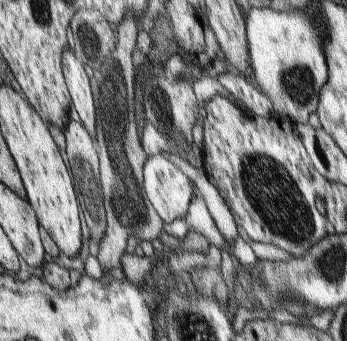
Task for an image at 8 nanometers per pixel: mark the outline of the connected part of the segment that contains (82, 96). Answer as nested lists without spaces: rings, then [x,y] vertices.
[[[69,47],[61,55],[61,66],[71,103],[75,106],[82,125],[94,141],[96,138],[95,107],[90,79],[85,72],[84,63],[72,53]]]

